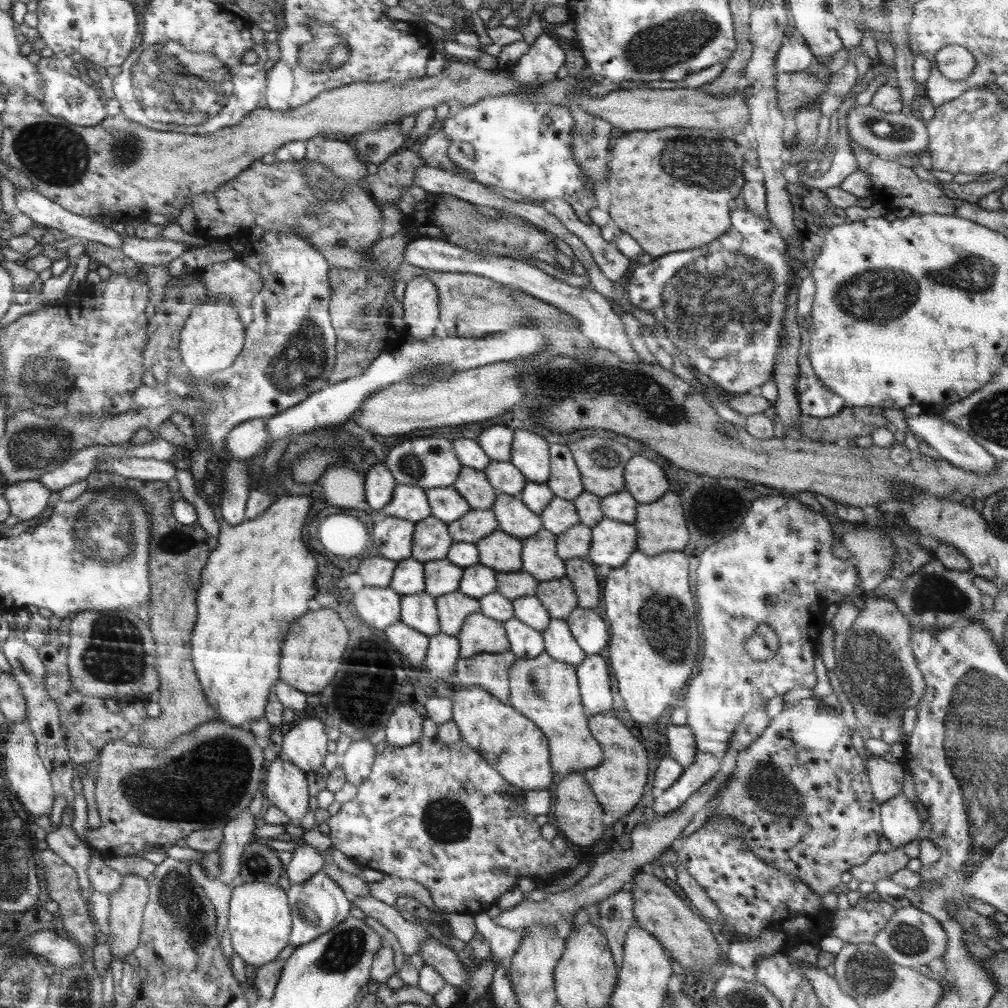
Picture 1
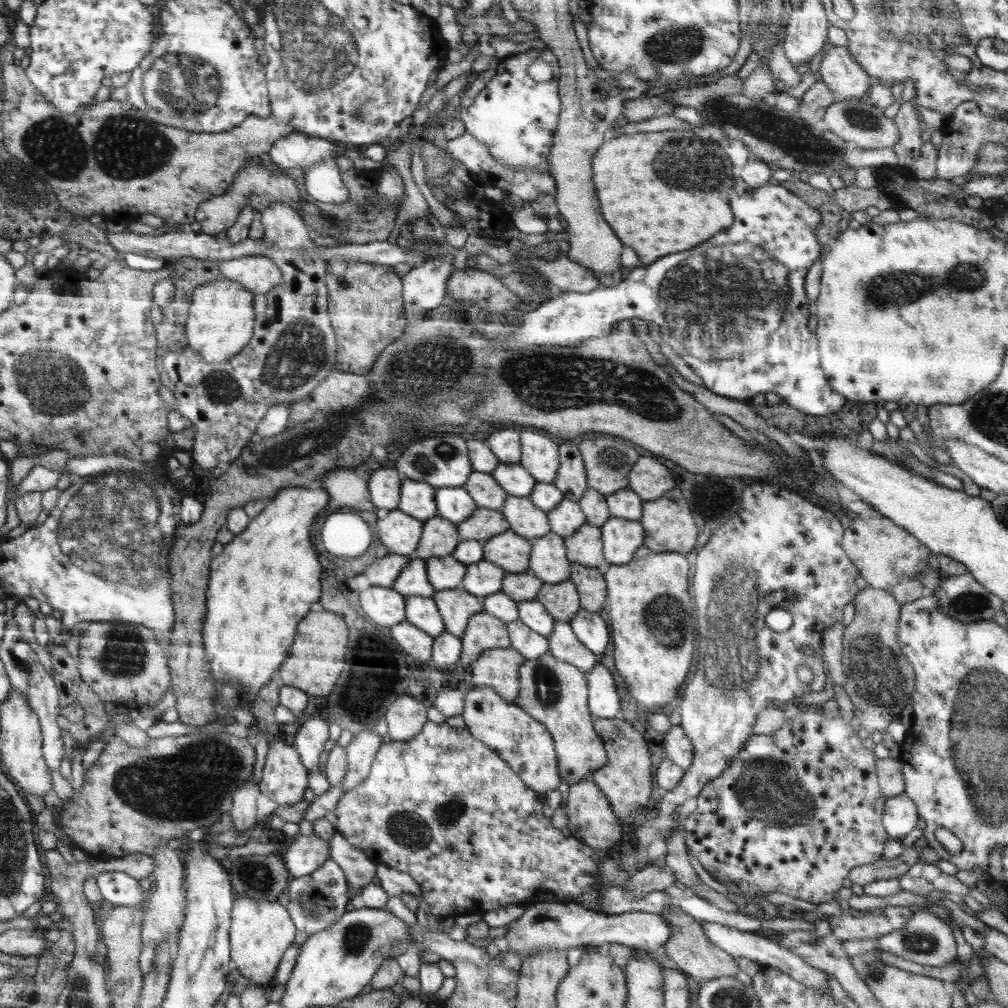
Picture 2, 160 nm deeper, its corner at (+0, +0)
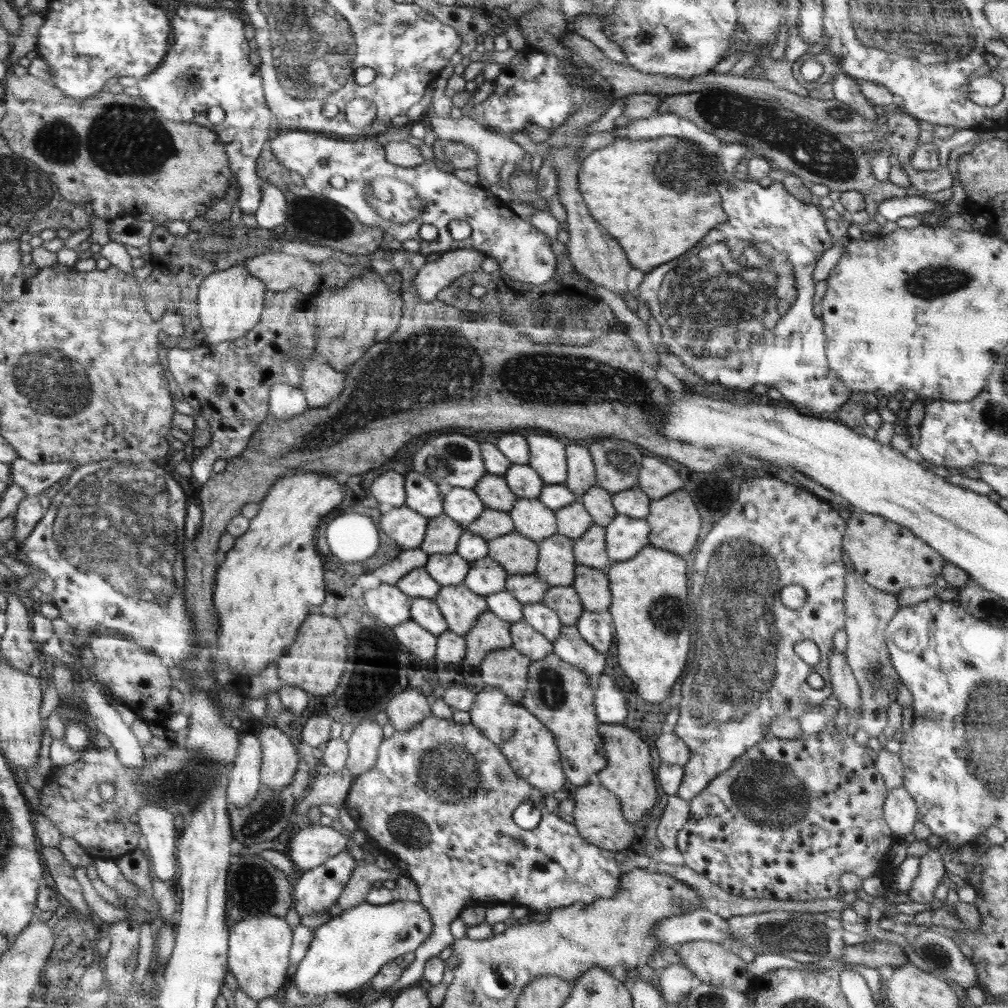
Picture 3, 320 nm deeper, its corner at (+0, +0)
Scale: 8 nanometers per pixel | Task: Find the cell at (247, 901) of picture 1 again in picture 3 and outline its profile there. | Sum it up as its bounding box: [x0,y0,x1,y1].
[229,912,292,1000]

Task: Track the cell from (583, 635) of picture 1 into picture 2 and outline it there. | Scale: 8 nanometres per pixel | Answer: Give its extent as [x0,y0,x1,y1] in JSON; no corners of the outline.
[569,609,610,653]

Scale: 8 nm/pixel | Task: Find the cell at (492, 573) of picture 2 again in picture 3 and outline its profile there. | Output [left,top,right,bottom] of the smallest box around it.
[463,555,510,597]

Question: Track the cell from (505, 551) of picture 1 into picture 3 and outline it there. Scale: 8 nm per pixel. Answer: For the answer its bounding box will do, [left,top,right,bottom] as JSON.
[487,531,539,574]

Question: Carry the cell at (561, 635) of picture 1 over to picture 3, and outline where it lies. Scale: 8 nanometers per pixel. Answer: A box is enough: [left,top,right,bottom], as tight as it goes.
[553,625,605,676]

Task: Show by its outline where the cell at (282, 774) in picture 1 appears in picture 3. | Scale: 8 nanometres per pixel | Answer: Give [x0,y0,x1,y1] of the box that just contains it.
[257,721,298,791]

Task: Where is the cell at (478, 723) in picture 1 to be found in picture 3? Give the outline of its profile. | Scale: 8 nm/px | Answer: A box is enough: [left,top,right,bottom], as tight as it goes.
[469,686,567,794]

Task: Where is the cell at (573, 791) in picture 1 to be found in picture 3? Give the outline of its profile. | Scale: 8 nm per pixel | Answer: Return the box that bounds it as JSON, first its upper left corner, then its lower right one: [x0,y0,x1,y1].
[574,783,635,853]

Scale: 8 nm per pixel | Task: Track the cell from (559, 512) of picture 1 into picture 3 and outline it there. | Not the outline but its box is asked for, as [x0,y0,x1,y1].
[555,500,594,540]

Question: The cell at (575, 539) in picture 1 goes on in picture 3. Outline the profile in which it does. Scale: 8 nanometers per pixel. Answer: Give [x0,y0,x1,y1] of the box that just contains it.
[573,524,614,570]

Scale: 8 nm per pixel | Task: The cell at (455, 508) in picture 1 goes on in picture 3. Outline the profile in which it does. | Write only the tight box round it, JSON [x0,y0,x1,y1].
[443,487,485,528]

